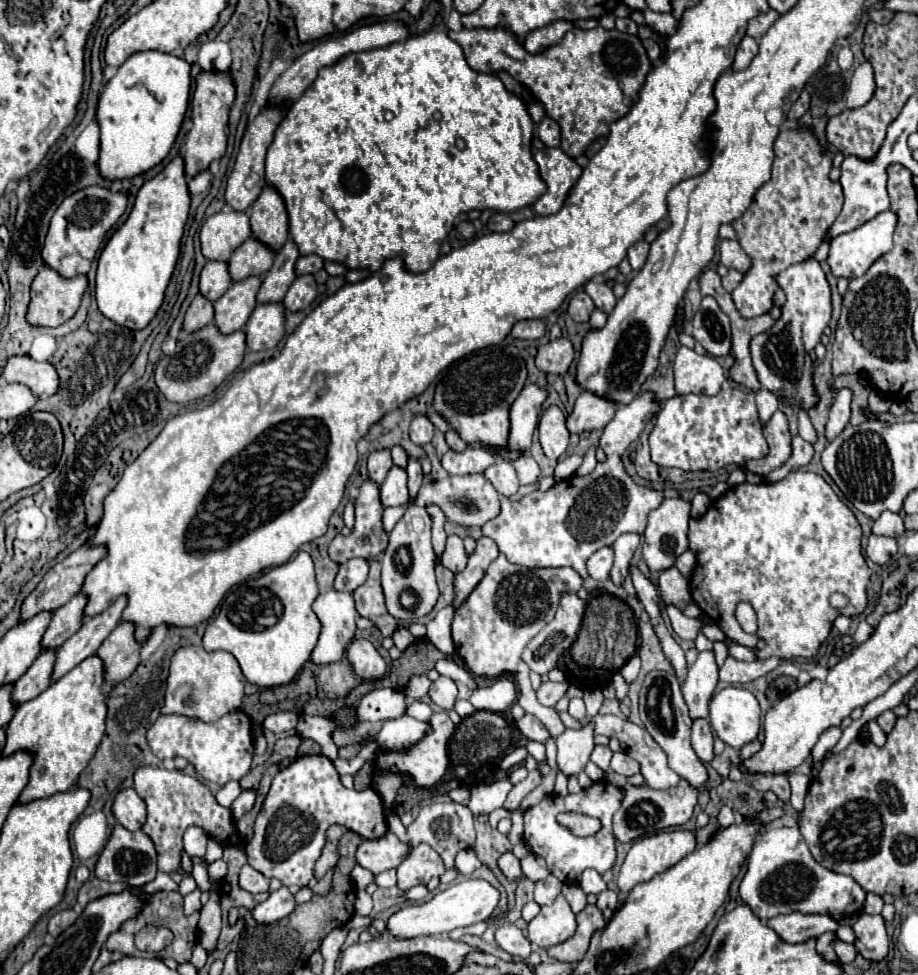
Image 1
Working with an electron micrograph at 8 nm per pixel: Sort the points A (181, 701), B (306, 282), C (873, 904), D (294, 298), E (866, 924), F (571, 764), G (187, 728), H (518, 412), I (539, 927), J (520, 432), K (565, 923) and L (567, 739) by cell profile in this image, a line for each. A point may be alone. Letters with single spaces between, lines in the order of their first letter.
A
B D
C
E
F L
G
H J
I K

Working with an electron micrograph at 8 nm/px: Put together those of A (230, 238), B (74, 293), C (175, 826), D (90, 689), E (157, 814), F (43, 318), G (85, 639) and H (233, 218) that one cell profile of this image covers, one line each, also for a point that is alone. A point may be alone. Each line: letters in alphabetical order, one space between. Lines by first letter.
A H
B F
C E
D
G

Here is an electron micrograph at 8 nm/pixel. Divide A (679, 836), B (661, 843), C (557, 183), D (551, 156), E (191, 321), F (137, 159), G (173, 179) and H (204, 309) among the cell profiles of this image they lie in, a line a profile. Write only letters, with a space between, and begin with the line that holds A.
A B
C D
E H
F
G

